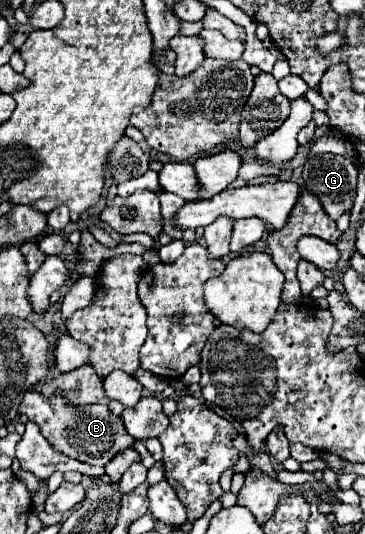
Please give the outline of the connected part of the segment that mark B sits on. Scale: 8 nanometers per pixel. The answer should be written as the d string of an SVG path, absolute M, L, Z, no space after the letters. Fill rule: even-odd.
M28 390L18 406L18 412L28 416L28 420L32 420L40 426L44 438L54 446L56 452L66 454L66 456L76 458L86 464L106 466L106 462L112 458L112 454L118 454L120 450L130 448L134 442L134 438L124 430L120 416L114 416L108 410L108 406L102 406L102 404L70 408L66 404L66 398L62 398L62 396L42 398L40 392Z

